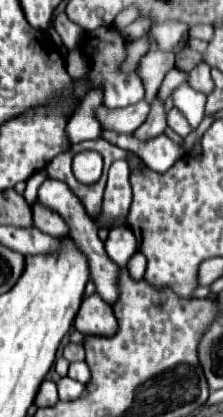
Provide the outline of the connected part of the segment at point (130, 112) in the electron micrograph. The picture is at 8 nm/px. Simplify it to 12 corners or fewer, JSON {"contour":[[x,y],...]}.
{"contour":[[141,99],[125,109],[97,109],[101,127],[135,133],[149,115]]}

